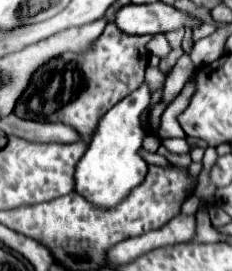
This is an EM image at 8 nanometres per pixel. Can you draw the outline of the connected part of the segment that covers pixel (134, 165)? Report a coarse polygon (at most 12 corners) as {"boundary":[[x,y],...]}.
{"boundary":[[146,83],[98,123],[74,191],[112,209],[148,171]]}

